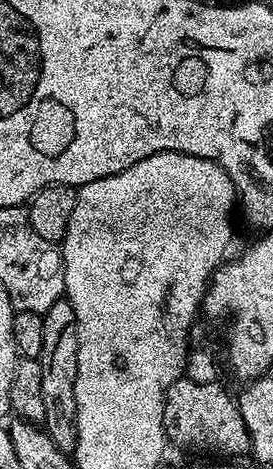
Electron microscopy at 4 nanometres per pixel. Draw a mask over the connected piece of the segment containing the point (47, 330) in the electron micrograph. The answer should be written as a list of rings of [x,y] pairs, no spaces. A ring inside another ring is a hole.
[[[70,300],[54,303],[43,316],[44,341],[38,360],[41,365],[41,393],[45,397],[47,421],[45,430],[62,451],[73,447],[73,416],[75,414],[75,386],[77,385],[77,349],[79,338],[75,327],[76,315]]]

